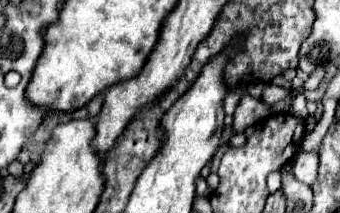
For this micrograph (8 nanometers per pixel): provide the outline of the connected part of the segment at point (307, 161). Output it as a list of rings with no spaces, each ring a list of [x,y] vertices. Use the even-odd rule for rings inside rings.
[[[300,151],[294,161],[296,161],[294,163],[294,177],[306,185],[312,185],[318,175],[318,155]]]

